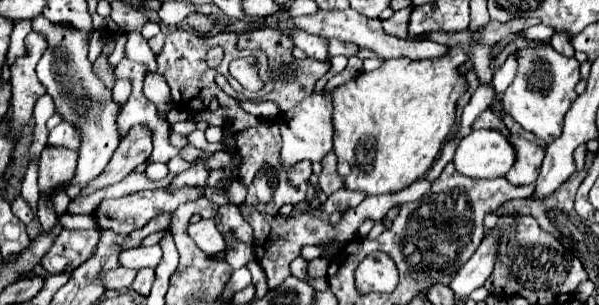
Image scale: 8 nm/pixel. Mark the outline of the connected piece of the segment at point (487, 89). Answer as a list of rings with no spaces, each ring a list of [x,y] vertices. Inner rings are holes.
[[[492,82],[490,84],[482,84],[482,86],[478,86],[478,90],[474,92],[474,96],[470,98],[470,102],[468,102],[468,106],[464,108],[464,112],[462,112],[462,120],[460,120],[460,134],[462,136],[468,136],[470,134],[470,126],[472,126],[472,122],[484,112],[484,110],[488,110],[490,108],[490,102],[494,102],[496,100],[496,92],[494,92],[494,86],[492,86]]]

